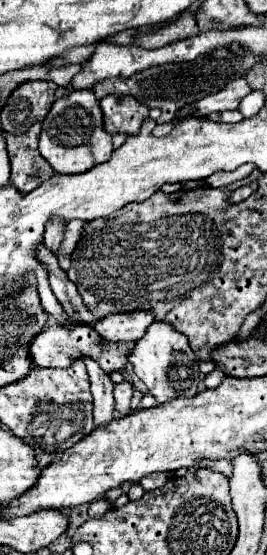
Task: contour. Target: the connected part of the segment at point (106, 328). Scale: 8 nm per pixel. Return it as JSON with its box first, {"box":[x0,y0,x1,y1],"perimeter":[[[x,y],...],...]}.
{"box":[94,311,154,343],"perimeter":[[[150,311],[112,313],[96,321],[94,329],[104,339],[104,343],[130,343],[140,339],[152,321],[154,315]]]}

